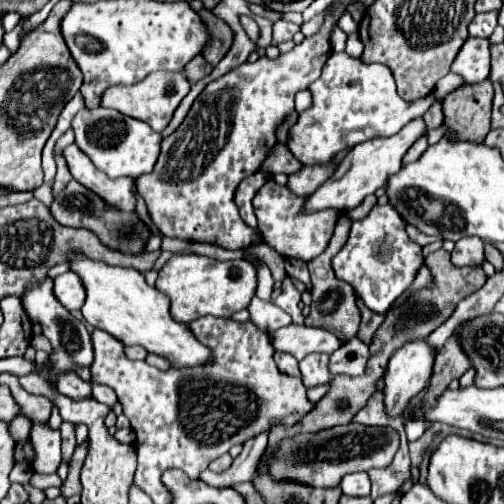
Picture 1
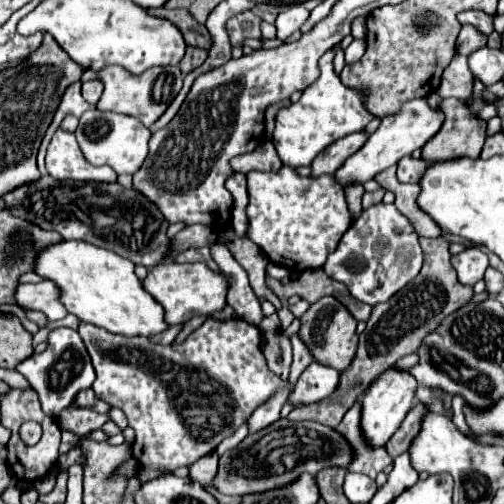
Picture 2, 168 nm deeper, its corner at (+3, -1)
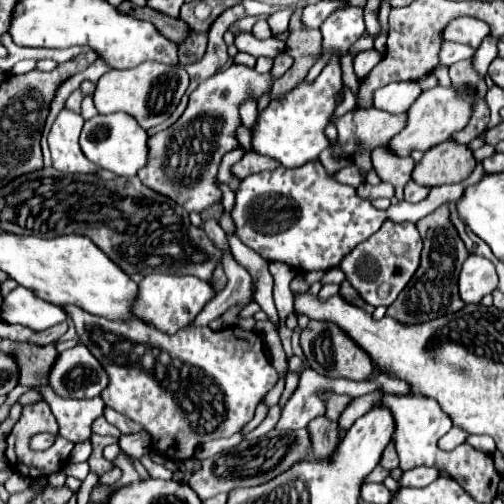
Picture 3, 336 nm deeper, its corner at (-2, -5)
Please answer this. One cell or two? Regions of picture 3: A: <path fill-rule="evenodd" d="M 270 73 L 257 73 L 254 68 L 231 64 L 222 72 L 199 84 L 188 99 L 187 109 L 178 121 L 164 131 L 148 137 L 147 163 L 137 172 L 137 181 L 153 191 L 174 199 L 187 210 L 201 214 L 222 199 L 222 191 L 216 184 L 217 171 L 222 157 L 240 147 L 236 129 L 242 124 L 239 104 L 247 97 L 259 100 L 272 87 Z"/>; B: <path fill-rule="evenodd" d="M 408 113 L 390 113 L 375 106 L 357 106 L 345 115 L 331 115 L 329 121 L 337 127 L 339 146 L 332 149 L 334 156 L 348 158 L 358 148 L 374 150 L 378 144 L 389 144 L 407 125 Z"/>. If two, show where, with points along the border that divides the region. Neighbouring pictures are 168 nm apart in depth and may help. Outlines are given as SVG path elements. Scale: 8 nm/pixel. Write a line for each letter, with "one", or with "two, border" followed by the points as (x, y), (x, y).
A: one
B: one

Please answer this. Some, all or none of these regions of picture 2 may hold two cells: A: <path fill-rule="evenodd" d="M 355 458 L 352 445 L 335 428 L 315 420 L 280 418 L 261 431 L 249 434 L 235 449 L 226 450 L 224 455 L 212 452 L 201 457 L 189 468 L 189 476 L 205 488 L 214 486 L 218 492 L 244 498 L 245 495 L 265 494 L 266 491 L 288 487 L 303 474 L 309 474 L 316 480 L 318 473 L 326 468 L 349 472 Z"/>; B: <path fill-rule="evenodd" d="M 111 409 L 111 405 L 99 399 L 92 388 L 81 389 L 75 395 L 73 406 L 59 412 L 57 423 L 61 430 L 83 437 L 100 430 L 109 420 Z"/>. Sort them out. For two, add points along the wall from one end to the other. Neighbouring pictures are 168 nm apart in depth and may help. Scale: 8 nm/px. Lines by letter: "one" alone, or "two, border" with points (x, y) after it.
A: two, border (219, 456), (217, 471), (210, 483), (211, 485)
B: two, border (73, 406), (89, 408), (96, 412), (107, 414)

